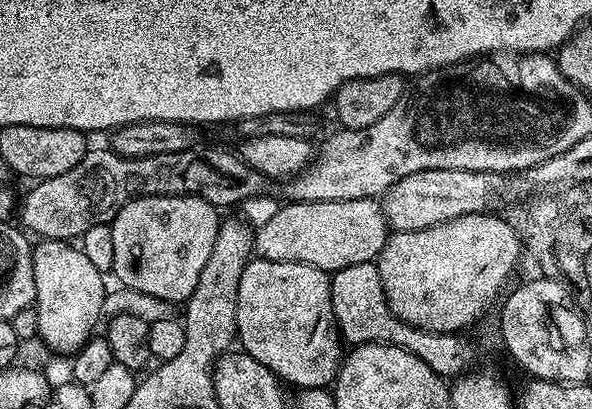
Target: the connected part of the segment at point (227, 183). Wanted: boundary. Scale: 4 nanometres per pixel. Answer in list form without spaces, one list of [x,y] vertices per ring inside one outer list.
[[[219,147],[195,150],[145,157],[118,155],[110,149],[88,150],[87,156],[73,165],[69,173],[40,179],[32,186],[35,188],[23,199],[22,226],[43,241],[75,241],[85,229],[110,223],[126,203],[144,195],[192,195],[209,201],[216,209],[224,209],[234,203],[242,204],[260,192],[264,176],[247,166],[236,152],[234,155]]]

